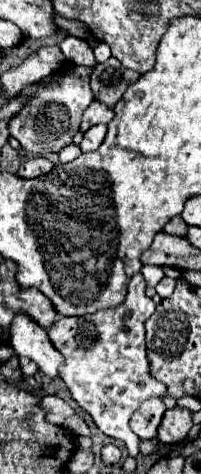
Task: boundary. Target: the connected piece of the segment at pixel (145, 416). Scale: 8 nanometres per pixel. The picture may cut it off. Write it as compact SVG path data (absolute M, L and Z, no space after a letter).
M149 398L145 400L139 410L135 410L135 414L131 416L131 430L143 438L143 440L151 440L157 436L157 428L161 424L161 418L163 418L163 412L165 412L165 404L161 398Z

